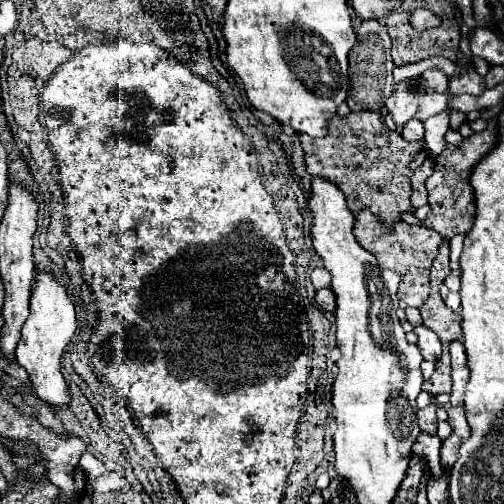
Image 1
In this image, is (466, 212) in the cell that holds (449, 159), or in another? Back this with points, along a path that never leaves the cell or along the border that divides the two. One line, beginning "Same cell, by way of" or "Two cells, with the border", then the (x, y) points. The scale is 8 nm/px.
Same cell, by way of (453, 175), (467, 192), (463, 210)

